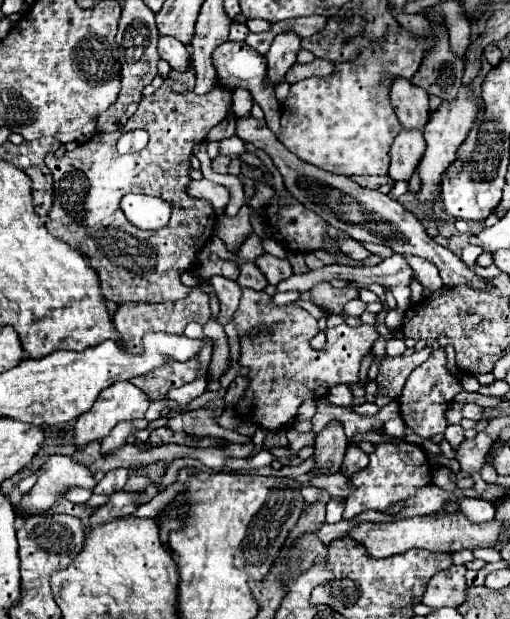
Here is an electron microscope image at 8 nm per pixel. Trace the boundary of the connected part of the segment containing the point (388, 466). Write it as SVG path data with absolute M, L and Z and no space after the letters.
M389 441L389 443L377 443L375 451L369 457L369 467L365 471L359 471L353 475L355 483L355 493L347 497L345 501L345 513L343 519L353 519L365 509L375 509L375 511L385 511L391 503L409 499L417 493L417 489L425 487L431 483L431 469L429 469L429 459L423 447L413 445L413 443L401 443L401 441Z

